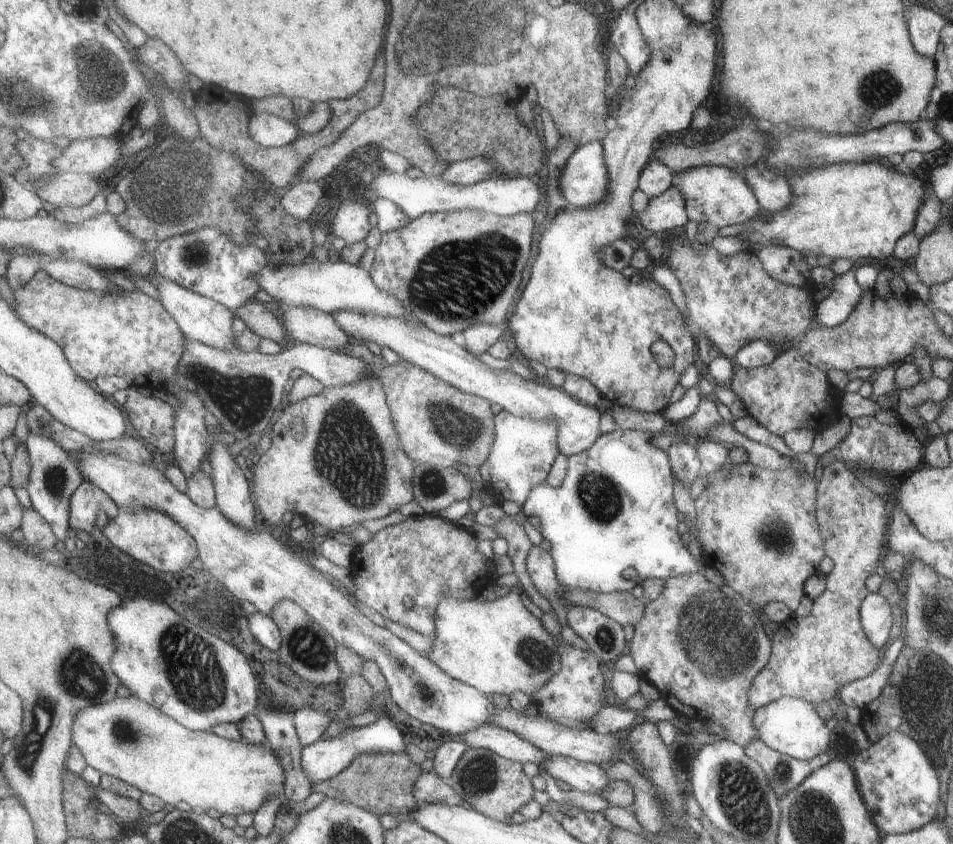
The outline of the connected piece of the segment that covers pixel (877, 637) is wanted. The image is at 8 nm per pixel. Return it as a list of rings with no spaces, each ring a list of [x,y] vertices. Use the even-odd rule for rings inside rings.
[[[879,592],[869,594],[869,596],[865,596],[865,600],[859,608],[863,630],[869,638],[869,642],[875,644],[877,648],[887,646],[885,642],[889,640],[889,630],[891,630],[891,610],[885,600],[887,598]]]

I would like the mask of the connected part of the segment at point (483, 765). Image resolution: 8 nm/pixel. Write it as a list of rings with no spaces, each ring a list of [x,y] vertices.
[[[477,748],[467,750],[467,754],[457,764],[453,778],[449,782],[451,782],[451,788],[473,810],[477,810],[493,820],[499,820],[499,822],[507,822],[525,804],[533,802],[533,794],[537,792],[531,784],[531,778],[523,772],[523,764],[505,760],[499,754],[495,754],[491,750],[483,750],[483,748],[481,750],[477,750]]]

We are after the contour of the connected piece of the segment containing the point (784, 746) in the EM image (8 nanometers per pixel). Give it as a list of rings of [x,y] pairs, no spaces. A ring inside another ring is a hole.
[[[779,698],[773,704],[765,704],[765,708],[757,708],[753,712],[753,726],[757,728],[759,740],[773,752],[789,756],[793,760],[811,760],[827,750],[831,732],[825,722],[815,714],[811,702],[799,698]]]

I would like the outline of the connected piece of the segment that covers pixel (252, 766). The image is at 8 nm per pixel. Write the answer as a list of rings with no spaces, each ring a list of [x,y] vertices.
[[[133,694],[79,712],[73,740],[99,774],[133,784],[173,806],[187,802],[201,814],[219,810],[237,818],[257,812],[271,798],[283,796],[289,780],[281,758],[269,744],[255,746],[221,738],[215,732],[193,732]]]

